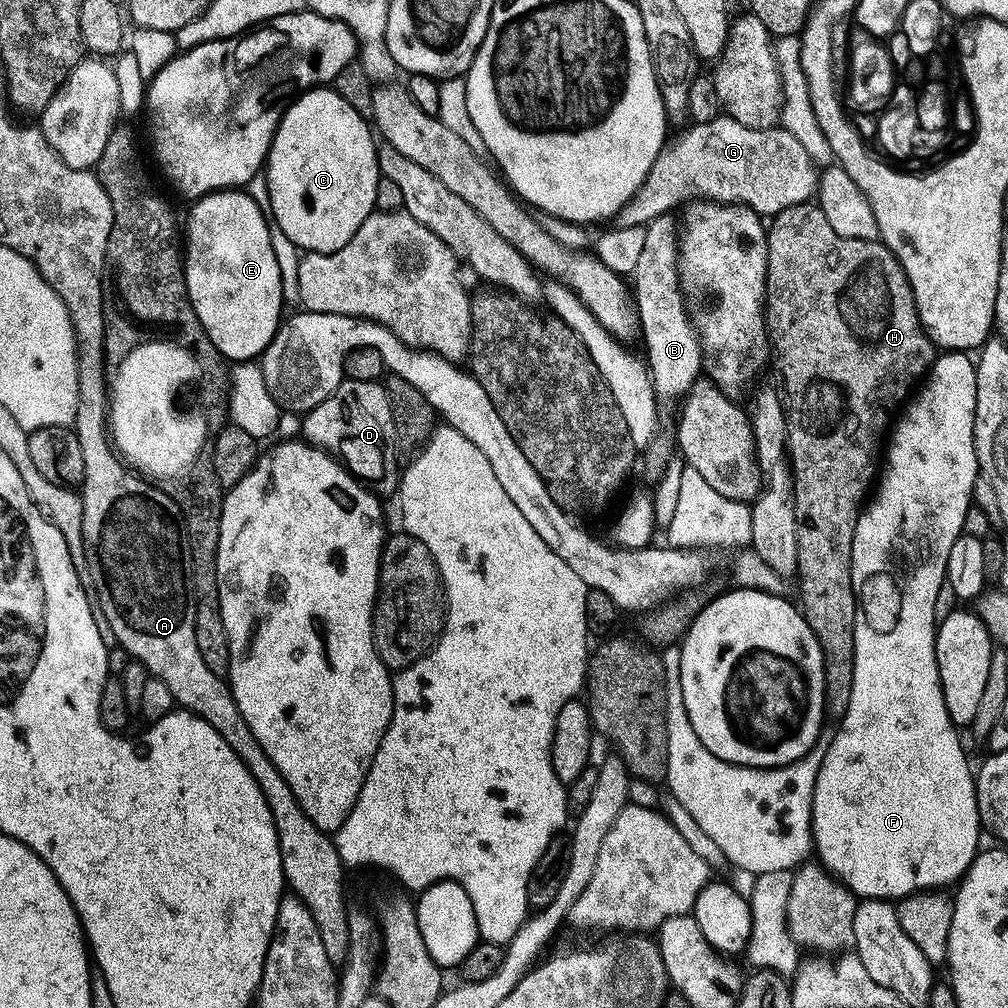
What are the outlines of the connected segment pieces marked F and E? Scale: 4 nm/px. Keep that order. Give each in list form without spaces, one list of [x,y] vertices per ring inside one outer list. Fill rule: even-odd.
[[[964,350],[941,351],[932,361],[932,367],[928,369],[926,383],[923,387],[911,397],[911,400],[903,409],[903,412],[905,411],[904,417],[901,420],[899,417],[891,429],[890,439],[886,444],[886,459],[882,464],[882,475],[879,477],[874,490],[876,497],[873,500],[871,497],[871,503],[861,509],[859,520],[855,526],[851,546],[851,582],[852,588],[855,590],[856,604],[853,634],[852,693],[844,716],[839,717],[836,736],[830,742],[825,758],[822,759],[822,766],[818,770],[812,794],[812,847],[815,859],[826,871],[831,872],[840,883],[846,885],[852,891],[853,896],[865,900],[895,902],[901,896],[910,896],[913,892],[940,890],[945,887],[943,884],[953,883],[952,885],[955,885],[967,872],[968,867],[972,865],[972,860],[981,847],[980,832],[982,833],[982,825],[979,810],[976,806],[974,768],[968,765],[969,753],[960,745],[961,733],[956,725],[950,722],[950,714],[946,714],[946,702],[942,698],[940,671],[936,661],[936,630],[938,627],[936,602],[941,588],[942,590],[944,588],[947,560],[950,556],[952,544],[966,528],[964,519],[967,518],[968,508],[971,509],[973,503],[972,487],[978,475],[976,447],[974,446],[974,422],[976,421],[975,359]]]
[[[227,190],[209,192],[207,196],[197,199],[191,206],[192,213],[188,216],[188,248],[183,249],[184,281],[188,291],[189,300],[194,306],[194,314],[198,314],[198,322],[204,327],[205,334],[210,338],[220,355],[228,362],[252,362],[264,355],[266,346],[274,338],[277,328],[282,323],[280,311],[286,308],[284,295],[282,294],[282,274],[278,270],[278,258],[274,258],[274,246],[270,242],[270,230],[268,229],[268,216],[254,202],[254,198],[244,190]]]

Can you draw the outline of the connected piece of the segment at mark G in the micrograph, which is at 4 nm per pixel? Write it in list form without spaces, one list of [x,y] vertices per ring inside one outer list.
[[[719,114],[713,121],[691,127],[660,151],[646,182],[614,217],[615,227],[646,226],[654,218],[671,213],[679,200],[687,201],[691,188],[717,204],[742,204],[764,218],[795,204],[807,204],[815,197],[818,165],[806,154],[802,142],[783,126],[751,128],[732,116]]]

